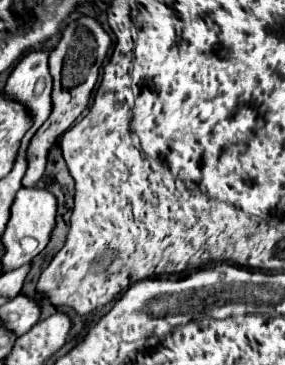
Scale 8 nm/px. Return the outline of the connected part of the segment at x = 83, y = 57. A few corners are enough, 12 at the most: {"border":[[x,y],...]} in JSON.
{"border":[[93,18],[65,26],[49,54],[53,108],[27,148],[37,184],[49,148],[87,108],[111,46]]}

